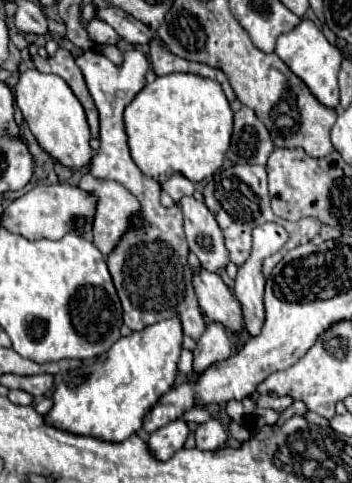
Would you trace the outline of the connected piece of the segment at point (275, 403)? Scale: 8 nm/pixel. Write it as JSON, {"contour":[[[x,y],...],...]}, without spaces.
{"contour":[[[254,393],[254,403],[256,403],[256,407],[270,407],[270,409],[276,409],[276,411],[282,413],[292,403],[292,397],[278,397],[278,395],[260,395],[260,393]]]}

